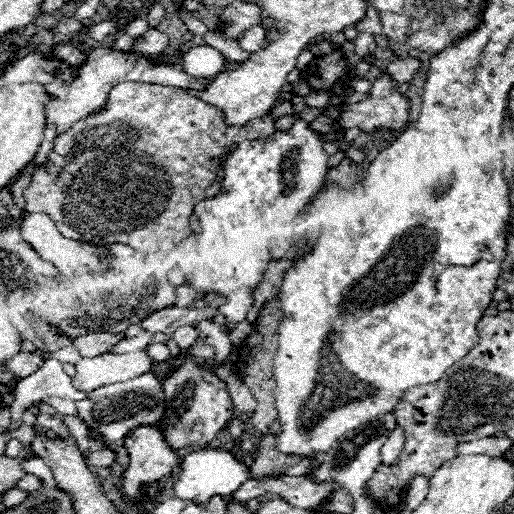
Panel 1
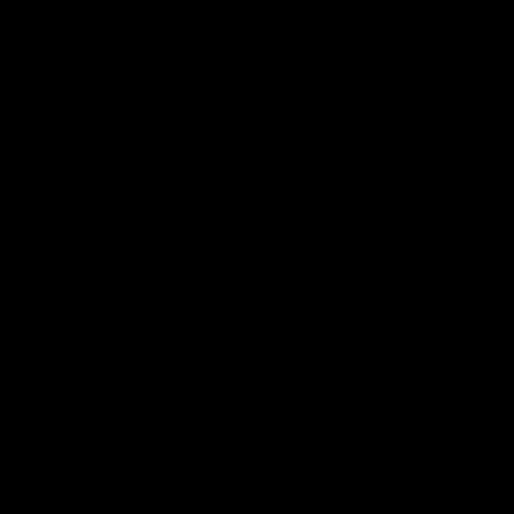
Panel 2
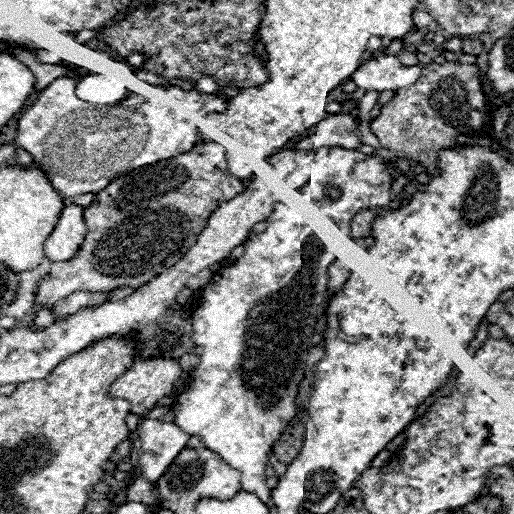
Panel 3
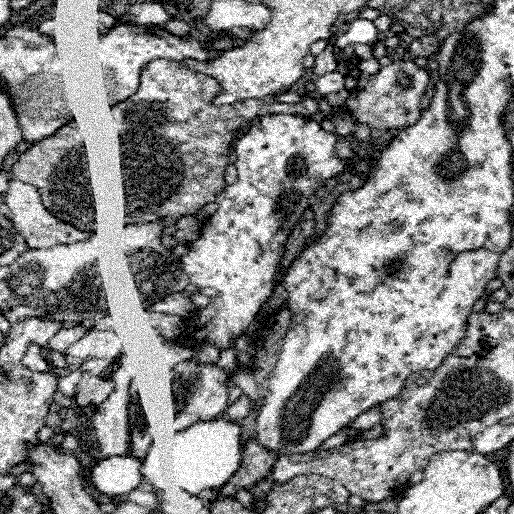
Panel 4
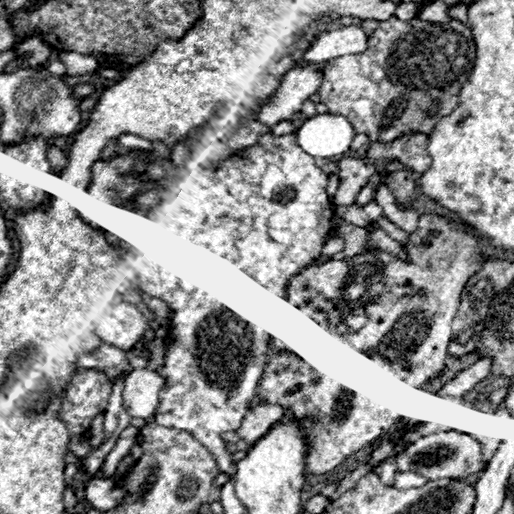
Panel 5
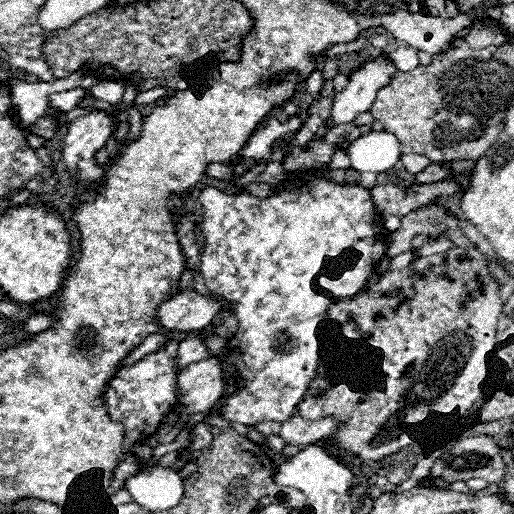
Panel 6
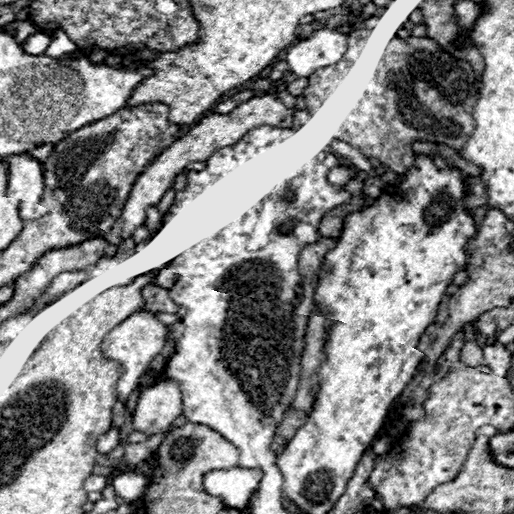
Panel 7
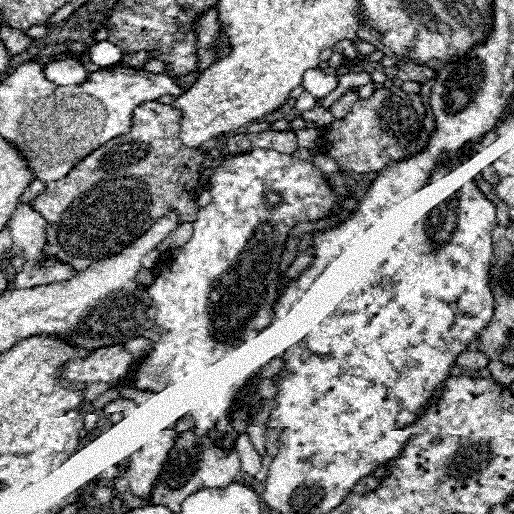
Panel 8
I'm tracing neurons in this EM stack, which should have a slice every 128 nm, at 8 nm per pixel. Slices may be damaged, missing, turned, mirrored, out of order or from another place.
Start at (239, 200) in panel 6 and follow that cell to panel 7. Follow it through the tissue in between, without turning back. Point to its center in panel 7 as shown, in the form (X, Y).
(232, 279)

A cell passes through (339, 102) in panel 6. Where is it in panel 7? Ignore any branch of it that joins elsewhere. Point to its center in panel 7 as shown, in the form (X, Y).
(215, 132)

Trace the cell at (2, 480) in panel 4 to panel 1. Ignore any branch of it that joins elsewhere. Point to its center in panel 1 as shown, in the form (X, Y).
(13, 498)

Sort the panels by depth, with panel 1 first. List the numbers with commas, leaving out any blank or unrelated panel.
1, 4, 8, 3, 7, 5, 6

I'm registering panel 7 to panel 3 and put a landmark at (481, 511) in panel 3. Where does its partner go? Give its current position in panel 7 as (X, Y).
(474, 490)

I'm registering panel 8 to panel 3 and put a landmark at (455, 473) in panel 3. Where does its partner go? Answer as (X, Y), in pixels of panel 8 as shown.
(441, 506)

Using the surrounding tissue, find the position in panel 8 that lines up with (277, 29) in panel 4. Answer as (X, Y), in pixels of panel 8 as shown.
(258, 62)

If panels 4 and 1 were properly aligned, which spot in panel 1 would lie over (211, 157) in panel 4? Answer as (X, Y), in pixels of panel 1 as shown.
(200, 179)

